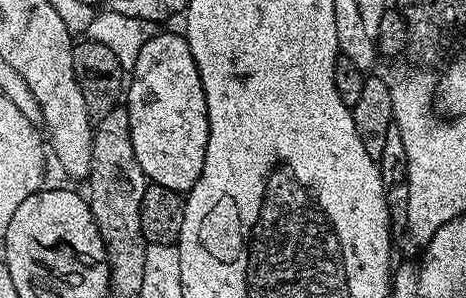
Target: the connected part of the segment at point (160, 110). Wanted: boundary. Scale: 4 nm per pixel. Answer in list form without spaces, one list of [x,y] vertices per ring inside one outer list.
[[[157,32],[140,50],[124,102],[130,112],[130,135],[138,149],[138,163],[155,186],[188,192],[200,180],[208,148],[208,108],[202,77],[190,45],[181,33]]]

